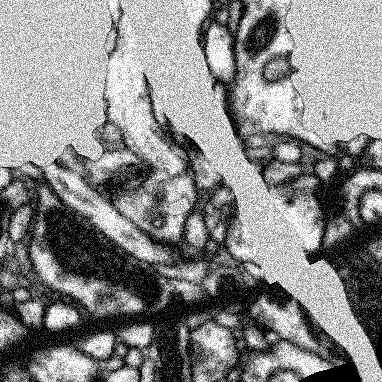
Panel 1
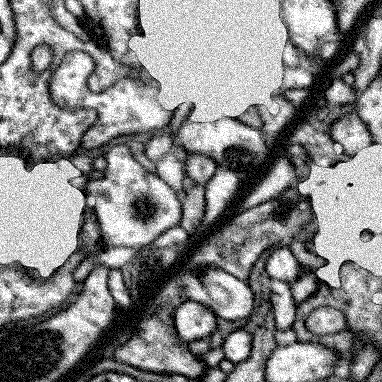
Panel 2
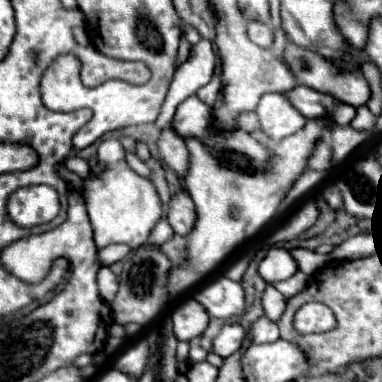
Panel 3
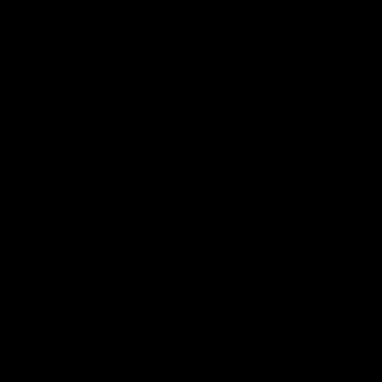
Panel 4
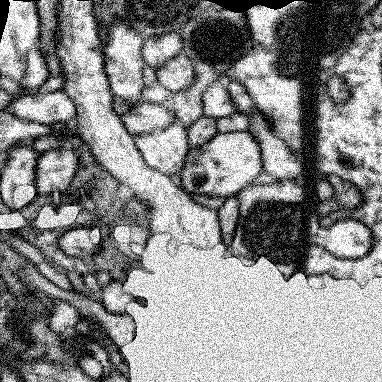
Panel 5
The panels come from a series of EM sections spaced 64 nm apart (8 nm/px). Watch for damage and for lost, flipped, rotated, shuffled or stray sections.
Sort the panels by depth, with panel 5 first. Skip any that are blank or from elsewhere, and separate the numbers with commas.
5, 2, 3, 1

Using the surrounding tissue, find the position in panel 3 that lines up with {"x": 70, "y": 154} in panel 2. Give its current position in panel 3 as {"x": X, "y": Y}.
{"x": 63, "y": 154}

